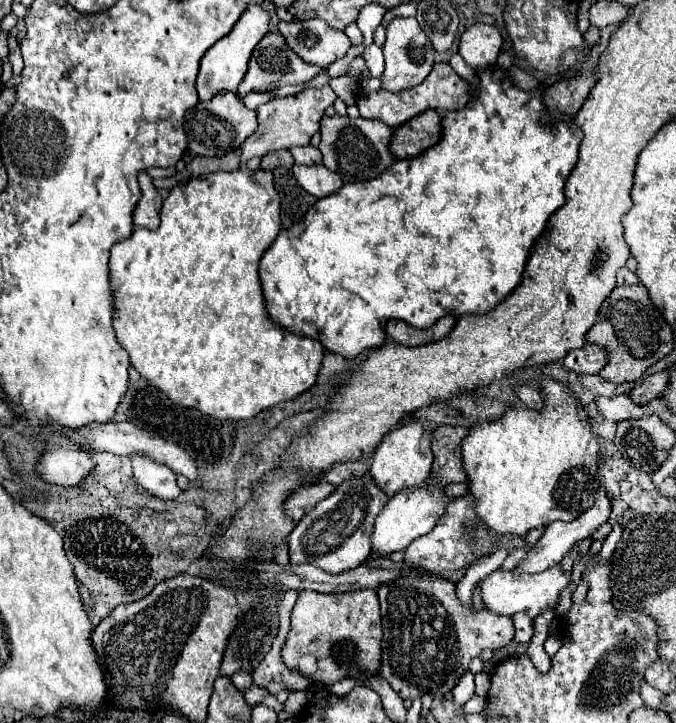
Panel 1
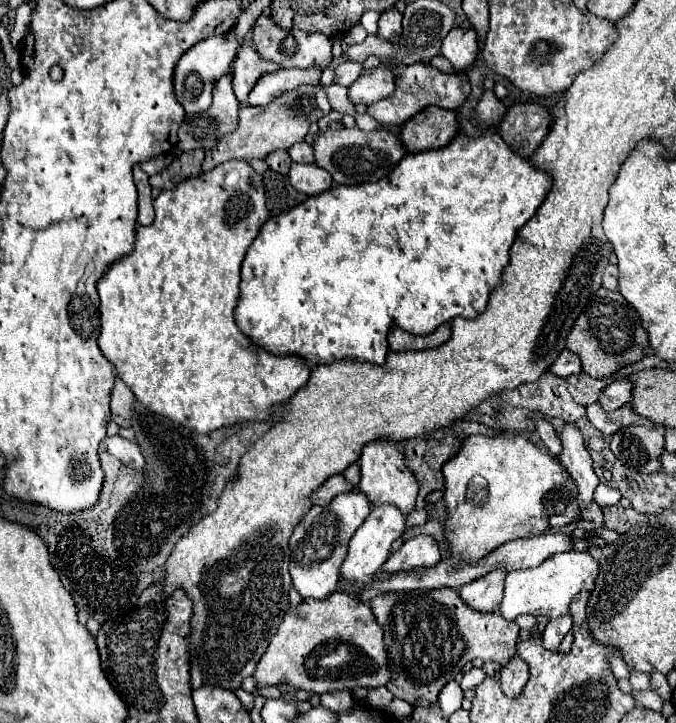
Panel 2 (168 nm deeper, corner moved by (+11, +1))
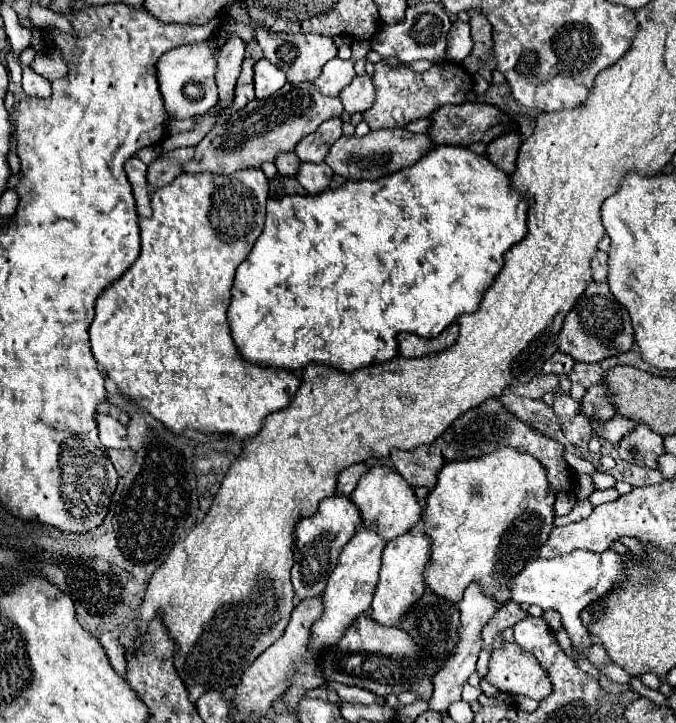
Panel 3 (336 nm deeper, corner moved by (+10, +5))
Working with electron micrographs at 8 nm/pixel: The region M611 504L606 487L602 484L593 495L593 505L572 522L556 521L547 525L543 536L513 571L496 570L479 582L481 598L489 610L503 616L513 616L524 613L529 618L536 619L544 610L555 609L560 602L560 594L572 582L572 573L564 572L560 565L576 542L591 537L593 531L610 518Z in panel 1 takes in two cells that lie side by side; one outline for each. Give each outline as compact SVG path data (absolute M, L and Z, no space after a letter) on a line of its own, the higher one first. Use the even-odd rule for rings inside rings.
M601 484L598 490L594 492L592 507L588 507L588 510L585 510L578 518L572 520L572 522L552 522L552 524L545 527L543 536L532 546L531 550L528 550L522 562L513 569L514 573L519 575L537 574L537 572L547 570L548 567L554 564L559 564L570 549L576 545L576 542L591 537L593 531L597 530L601 524L608 522L610 512L611 504L609 495L607 495L606 487Z
M554 564L537 574L515 574L514 571L496 570L479 582L481 598L489 610L503 616L513 616L524 613L529 618L536 619L544 610L555 609L560 602L560 594L572 582L572 573L564 572L562 566Z

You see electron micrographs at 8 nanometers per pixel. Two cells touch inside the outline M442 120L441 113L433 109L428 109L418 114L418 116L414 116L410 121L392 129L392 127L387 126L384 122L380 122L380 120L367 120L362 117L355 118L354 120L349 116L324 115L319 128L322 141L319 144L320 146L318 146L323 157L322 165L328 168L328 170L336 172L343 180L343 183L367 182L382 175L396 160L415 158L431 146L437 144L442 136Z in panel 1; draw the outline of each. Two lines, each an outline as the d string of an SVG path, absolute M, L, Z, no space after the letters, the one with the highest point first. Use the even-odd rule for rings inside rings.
M428 109L397 126L390 141L392 155L397 160L415 158L437 144L442 136L442 120L441 113Z
M326 116L322 118L320 128L322 141L318 149L322 153L322 165L336 172L343 183L367 182L388 170L396 157L390 151L393 129L380 120L367 120L362 117L352 119L349 116Z

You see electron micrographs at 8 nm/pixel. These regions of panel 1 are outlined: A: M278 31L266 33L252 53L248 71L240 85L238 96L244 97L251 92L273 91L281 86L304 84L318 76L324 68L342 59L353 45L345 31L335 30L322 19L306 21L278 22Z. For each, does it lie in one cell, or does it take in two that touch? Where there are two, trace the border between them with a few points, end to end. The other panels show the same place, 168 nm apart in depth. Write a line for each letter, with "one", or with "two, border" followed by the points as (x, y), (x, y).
A: two, border (277, 32), (283, 38), (285, 44), (304, 61), (323, 68)

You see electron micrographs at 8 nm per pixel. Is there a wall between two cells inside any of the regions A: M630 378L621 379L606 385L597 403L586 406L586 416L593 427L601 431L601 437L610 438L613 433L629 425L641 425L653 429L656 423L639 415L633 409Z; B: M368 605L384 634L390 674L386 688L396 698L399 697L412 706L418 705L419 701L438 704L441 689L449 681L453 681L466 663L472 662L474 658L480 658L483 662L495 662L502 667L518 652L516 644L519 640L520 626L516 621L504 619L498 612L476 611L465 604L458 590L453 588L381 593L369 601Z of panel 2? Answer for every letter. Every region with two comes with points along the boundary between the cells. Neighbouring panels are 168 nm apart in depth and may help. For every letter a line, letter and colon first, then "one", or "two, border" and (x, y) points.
A: two, border (598, 401), (606, 410), (613, 410), (626, 402), (629, 403)
B: one

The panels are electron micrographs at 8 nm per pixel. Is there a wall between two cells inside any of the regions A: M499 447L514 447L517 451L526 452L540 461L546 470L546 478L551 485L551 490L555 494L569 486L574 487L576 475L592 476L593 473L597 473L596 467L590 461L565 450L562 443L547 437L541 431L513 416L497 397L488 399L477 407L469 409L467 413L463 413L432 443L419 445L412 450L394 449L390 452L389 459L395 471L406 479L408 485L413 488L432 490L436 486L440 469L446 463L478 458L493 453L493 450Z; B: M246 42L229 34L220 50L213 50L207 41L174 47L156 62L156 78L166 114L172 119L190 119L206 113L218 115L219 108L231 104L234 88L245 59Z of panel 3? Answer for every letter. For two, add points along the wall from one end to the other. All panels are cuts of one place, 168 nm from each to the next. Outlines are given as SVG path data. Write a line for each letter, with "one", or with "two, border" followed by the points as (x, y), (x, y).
A: two, border (565, 450), (565, 462), (576, 474)
B: two, border (217, 51), (215, 56), (214, 82), (218, 94), (218, 103), (211, 111)

